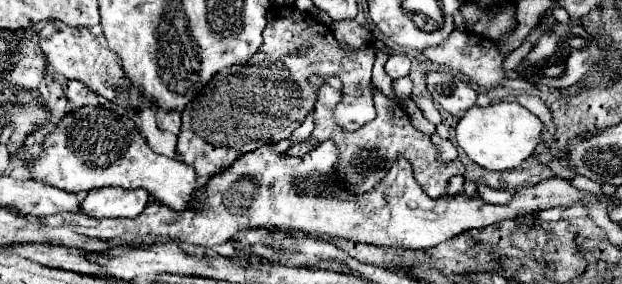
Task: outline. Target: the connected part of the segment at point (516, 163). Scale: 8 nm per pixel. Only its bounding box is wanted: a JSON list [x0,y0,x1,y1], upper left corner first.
[456,103,542,171]

